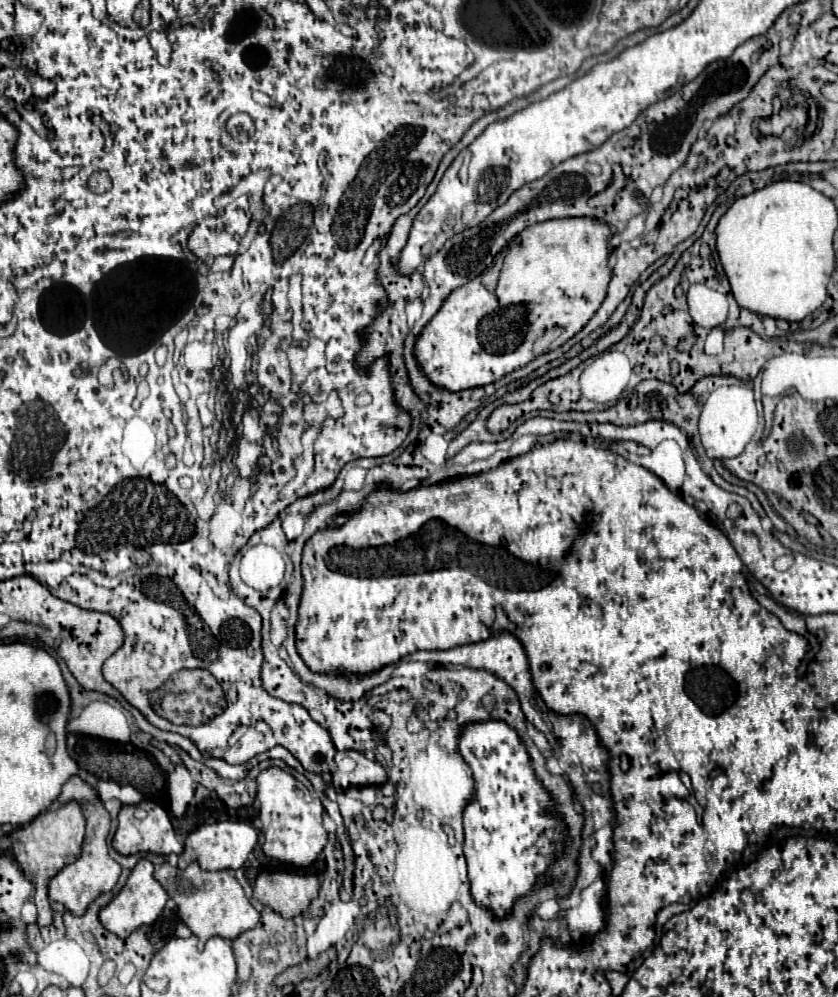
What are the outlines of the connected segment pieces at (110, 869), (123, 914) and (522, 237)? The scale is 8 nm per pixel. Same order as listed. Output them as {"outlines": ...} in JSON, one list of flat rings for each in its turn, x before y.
{"outlines":[[[78,775,70,777,64,787,62,787,62,793,58,797,60,803,64,801,76,801,82,805,82,811,86,815,86,837,84,837,84,849,82,849,82,857,64,867,52,881,50,881,50,887,48,887,48,895,50,895,50,901,56,901,56,903,62,903,72,915,84,915,84,911,88,911,92,899,98,899,100,895,108,893,114,889,120,873,122,873,122,867,108,855,108,845,106,845,106,837,110,833,110,815,108,811,104,809,102,801,98,799,96,791]],[[142,859,130,873,124,889,100,911,100,921,102,925,112,931,118,937,128,937,132,931,136,931,140,925,152,925,164,911,168,893,160,883,154,879,154,865,148,859]],[[596,217,550,219,526,227,522,233,518,233,506,247,504,265,494,293,484,287,479,276,475,277,448,295,442,309,418,335,414,355,426,377,434,385,450,391,484,387,538,357,536,341,544,337,546,331,556,329,556,339,550,345,552,349,572,339,592,319,592,315,606,299,608,283,612,279,612,253,608,251,610,235,610,225]]]}

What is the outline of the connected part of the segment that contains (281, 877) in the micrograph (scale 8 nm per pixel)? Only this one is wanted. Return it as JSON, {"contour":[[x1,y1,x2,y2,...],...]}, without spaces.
{"contour":[[262,873,254,883,254,899,274,909,280,917,302,915,318,895,320,879,316,875,296,873]]}

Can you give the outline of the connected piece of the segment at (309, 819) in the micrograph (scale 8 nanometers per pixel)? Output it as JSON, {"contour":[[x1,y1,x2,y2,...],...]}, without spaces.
{"contour":[[278,767,264,769,258,775,258,799,260,799,260,821,264,833,262,851,282,863,306,867,310,865,328,841,328,833,322,827,324,807,318,797,298,795,300,783]]}

